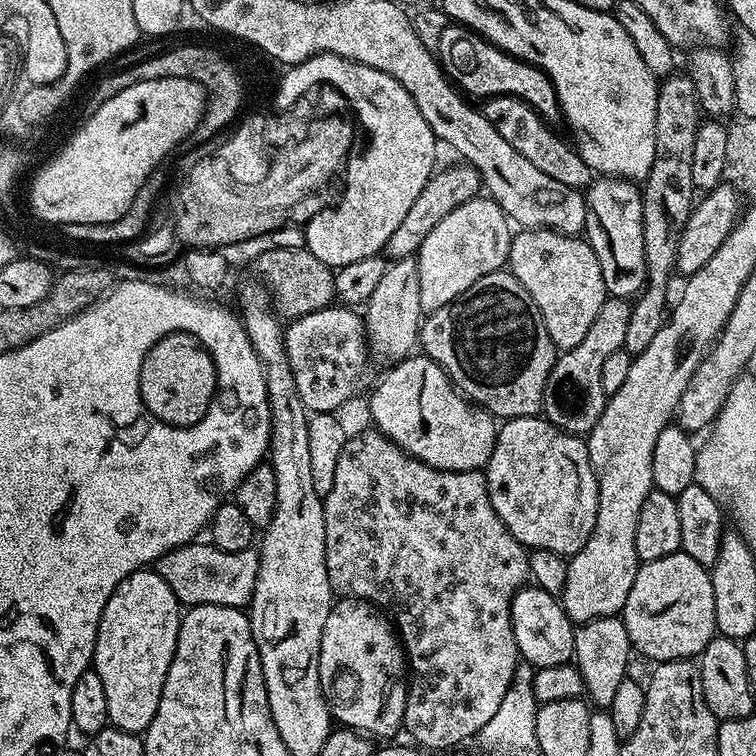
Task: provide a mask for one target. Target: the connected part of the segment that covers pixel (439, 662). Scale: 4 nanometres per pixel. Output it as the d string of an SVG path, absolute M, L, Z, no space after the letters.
M369 430L345 443L342 454L338 454L338 466L334 470L334 486L330 486L330 494L324 498L324 517L326 518L326 574L330 578L333 593L340 598L366 600L375 604L390 617L398 639L406 649L406 664L411 676L408 680L408 697L404 711L403 731L413 736L419 747L456 748L463 740L475 737L494 718L498 706L502 706L502 698L506 698L513 680L517 679L516 664L520 660L520 652L514 642L514 626L512 625L512 599L518 589L529 583L528 553L529 549L506 530L502 518L494 510L488 493L488 483L483 471L447 472L438 470L426 462L416 460L403 452L393 440L387 440L381 432Z

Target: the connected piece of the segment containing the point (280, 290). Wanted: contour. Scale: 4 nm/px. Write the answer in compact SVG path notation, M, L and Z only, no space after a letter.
M307 246L302 248L269 247L256 260L256 272L265 280L275 311L284 318L305 316L314 310L329 307L337 299L336 272L318 262Z

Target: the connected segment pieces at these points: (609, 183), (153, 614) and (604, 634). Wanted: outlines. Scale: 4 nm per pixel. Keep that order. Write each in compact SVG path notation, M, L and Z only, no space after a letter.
M600 176L593 179L586 188L588 209L583 235L598 258L598 266L602 266L602 282L606 286L608 296L618 300L635 297L645 287L648 279L646 266L646 250L642 242L642 198L641 189L631 180L622 180L619 176Z
M154 570L131 572L110 594L98 622L91 667L106 689L108 722L123 732L142 734L158 714L162 686L178 642L182 605Z
M619 615L603 616L579 625L576 628L574 650L576 651L574 663L582 674L587 699L593 705L596 703L597 709L607 710L610 702L614 702L614 693L618 691L618 686L629 675L628 659L634 656L630 634L623 619Z

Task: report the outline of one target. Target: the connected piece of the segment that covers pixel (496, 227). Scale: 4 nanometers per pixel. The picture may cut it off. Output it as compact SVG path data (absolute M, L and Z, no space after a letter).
M481 194L475 200L450 210L450 214L446 214L446 218L442 218L442 222L438 222L430 234L426 234L426 242L422 242L414 257L418 266L421 313L431 314L442 310L466 294L466 290L470 290L478 278L501 271L508 263L513 235L508 217L487 195Z

